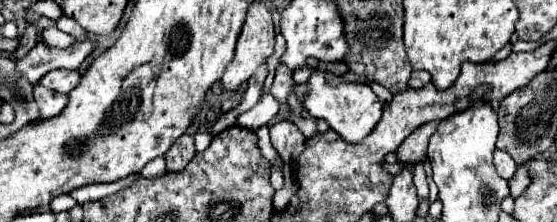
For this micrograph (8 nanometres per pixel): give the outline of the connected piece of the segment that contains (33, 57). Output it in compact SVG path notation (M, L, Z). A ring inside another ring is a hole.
M40 41L26 57L16 61L16 71L22 73L32 85L36 85L48 71L78 69L92 49L94 49L94 41L78 43L72 49L48 47L44 41Z

